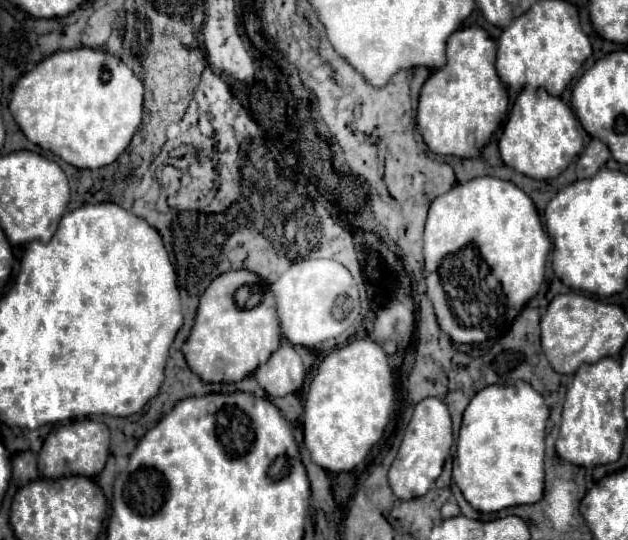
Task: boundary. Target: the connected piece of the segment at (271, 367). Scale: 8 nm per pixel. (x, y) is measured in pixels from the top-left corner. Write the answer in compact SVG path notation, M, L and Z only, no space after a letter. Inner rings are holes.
M284 341L280 349L256 369L254 377L270 397L284 397L288 393L300 391L304 383L304 365L294 345Z

